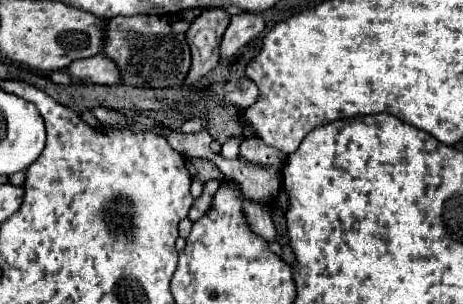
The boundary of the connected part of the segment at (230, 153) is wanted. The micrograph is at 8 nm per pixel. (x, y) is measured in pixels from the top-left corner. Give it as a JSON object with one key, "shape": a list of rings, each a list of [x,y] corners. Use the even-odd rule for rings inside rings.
{"shape":[[[230,139],[228,143],[222,145],[220,155],[226,157],[226,159],[234,159],[234,157],[238,157],[238,147],[240,147],[240,143],[242,143],[240,139]]]}

